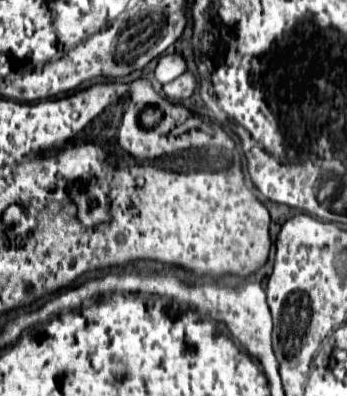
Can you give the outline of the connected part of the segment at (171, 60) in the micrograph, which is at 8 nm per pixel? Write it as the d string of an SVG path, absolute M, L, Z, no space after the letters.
M179 54L161 56L159 64L155 68L155 80L159 84L169 84L171 80L179 78L185 72L185 60Z

